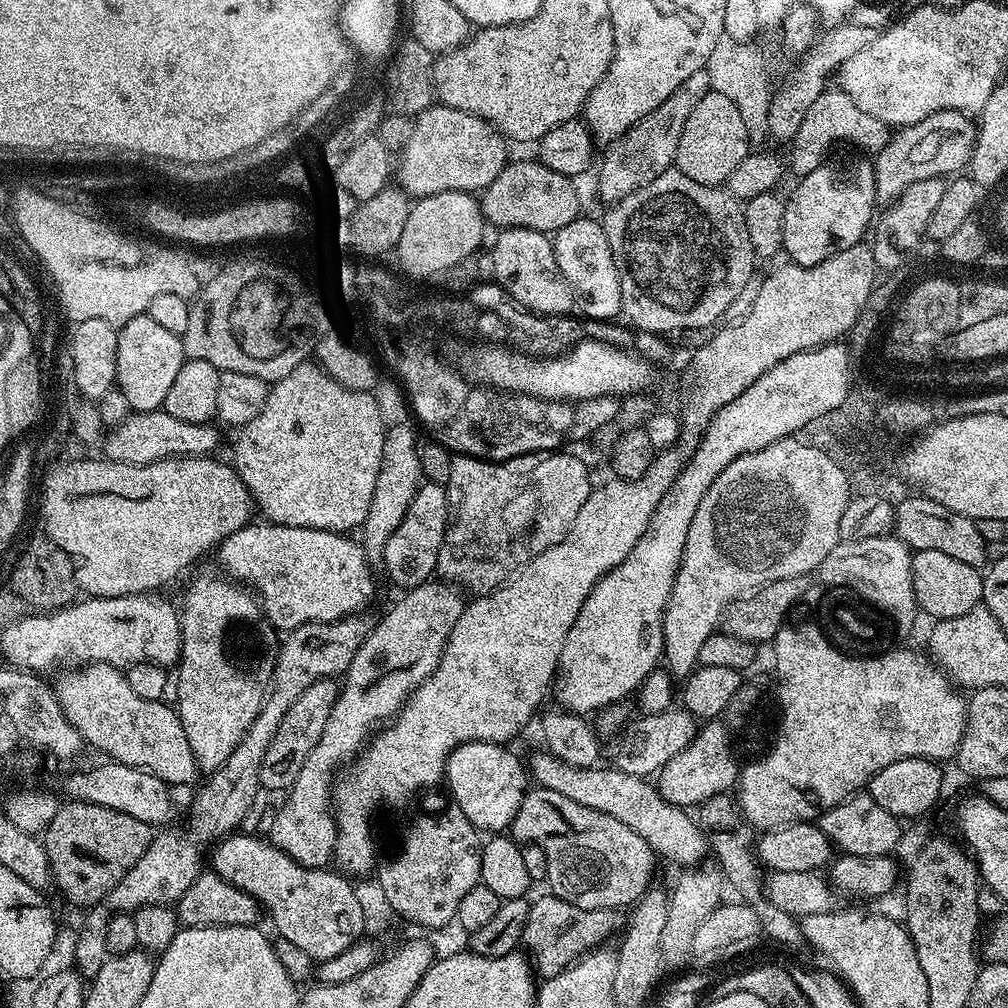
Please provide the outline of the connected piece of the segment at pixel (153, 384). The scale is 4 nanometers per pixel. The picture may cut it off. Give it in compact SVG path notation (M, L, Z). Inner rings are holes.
M147 314L130 318L130 322L119 325L116 333L116 382L115 387L126 398L132 412L154 412L163 409L164 399L178 370L182 370L186 357L181 337L175 332L163 329Z

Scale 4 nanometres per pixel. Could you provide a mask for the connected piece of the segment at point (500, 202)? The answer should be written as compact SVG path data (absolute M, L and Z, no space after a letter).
M513 159L490 186L483 188L479 197L480 208L484 211L485 221L491 227L493 224L493 229L529 228L551 234L581 215L580 196L572 184L575 184L573 177L550 170L550 166L541 164L539 159Z

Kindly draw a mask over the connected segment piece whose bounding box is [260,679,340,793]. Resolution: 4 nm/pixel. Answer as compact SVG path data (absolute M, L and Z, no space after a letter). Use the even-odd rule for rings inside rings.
M335 679L314 682L300 695L298 702L286 710L278 730L274 734L274 742L270 742L270 750L266 750L266 758L262 758L260 771L261 789L283 793L291 788L294 778L302 770L302 762L306 762L306 754L314 750L318 738L322 738L322 730L326 727L326 718L330 718L330 710L334 710L334 702L340 693L340 684Z

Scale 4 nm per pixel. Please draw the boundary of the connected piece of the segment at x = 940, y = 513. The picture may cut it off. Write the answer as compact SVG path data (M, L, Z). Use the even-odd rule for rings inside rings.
M911 494L905 500L896 500L896 522L894 535L912 552L922 550L942 550L942 554L950 554L950 558L958 558L958 562L966 562L966 566L983 569L989 563L988 544L982 538L980 525L966 514L958 514L942 502L934 502L928 496Z

